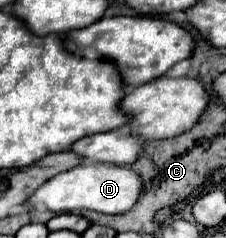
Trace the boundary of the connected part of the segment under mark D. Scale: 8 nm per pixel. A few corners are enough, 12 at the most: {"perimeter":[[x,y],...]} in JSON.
{"perimeter":[[89,162],[29,198],[51,212],[129,212],[143,190],[129,166]]}

